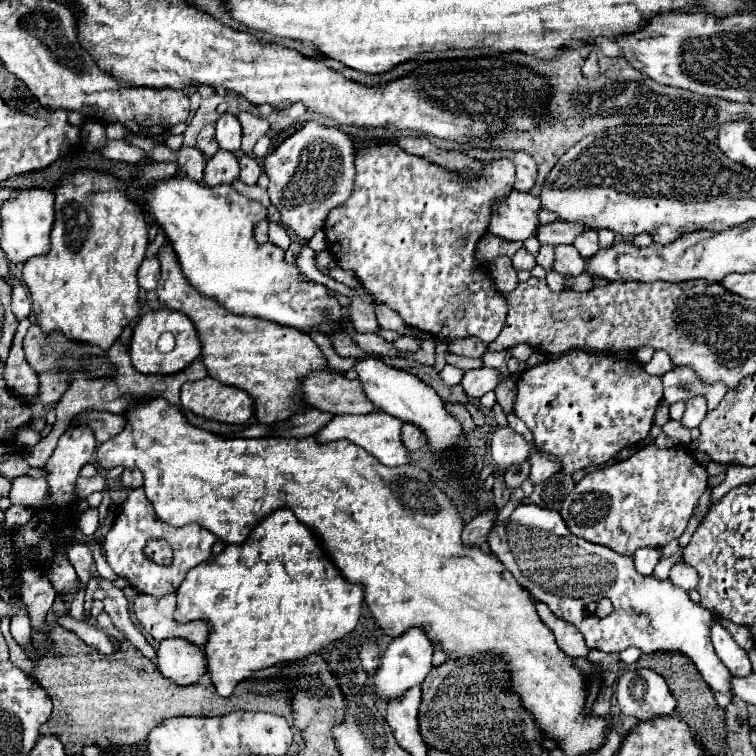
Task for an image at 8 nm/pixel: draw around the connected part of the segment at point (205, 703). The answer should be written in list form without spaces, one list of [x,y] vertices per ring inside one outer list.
[[[104,611],[97,618],[97,623],[109,636],[121,642],[120,649],[112,659],[106,655],[96,655],[92,647],[80,643],[72,631],[64,627],[44,625],[42,633],[46,635],[44,651],[34,647],[34,679],[40,687],[46,689],[48,697],[54,703],[52,715],[46,721],[46,727],[40,729],[40,735],[56,735],[66,755],[80,755],[84,745],[140,745],[146,741],[148,733],[168,717],[192,715],[192,717],[220,717],[232,711],[266,711],[284,715],[292,723],[292,695],[284,681],[280,679],[276,667],[256,673],[254,677],[242,681],[234,693],[226,699],[216,695],[208,677],[202,677],[198,683],[188,687],[176,687],[168,683],[149,659],[130,645],[122,633],[114,626],[109,615]]]

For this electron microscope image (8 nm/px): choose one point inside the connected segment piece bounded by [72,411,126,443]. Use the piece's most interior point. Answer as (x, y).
(104, 424)

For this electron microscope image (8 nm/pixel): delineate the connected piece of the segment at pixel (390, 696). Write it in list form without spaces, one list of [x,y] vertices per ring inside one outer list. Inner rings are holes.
[[[408,629],[404,635],[396,637],[384,651],[382,663],[372,677],[372,687],[376,697],[388,703],[388,701],[400,699],[414,685],[422,685],[426,675],[432,671],[432,653],[434,653],[434,647],[422,629]]]

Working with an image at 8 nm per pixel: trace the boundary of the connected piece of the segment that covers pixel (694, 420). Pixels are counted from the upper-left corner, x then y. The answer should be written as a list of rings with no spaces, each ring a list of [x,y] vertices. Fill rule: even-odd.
[[[694,397],[694,399],[690,399],[686,403],[686,411],[684,411],[684,417],[680,419],[680,423],[686,429],[696,429],[696,425],[702,423],[702,419],[706,417],[706,413],[708,413],[708,409],[706,409],[704,399]]]

